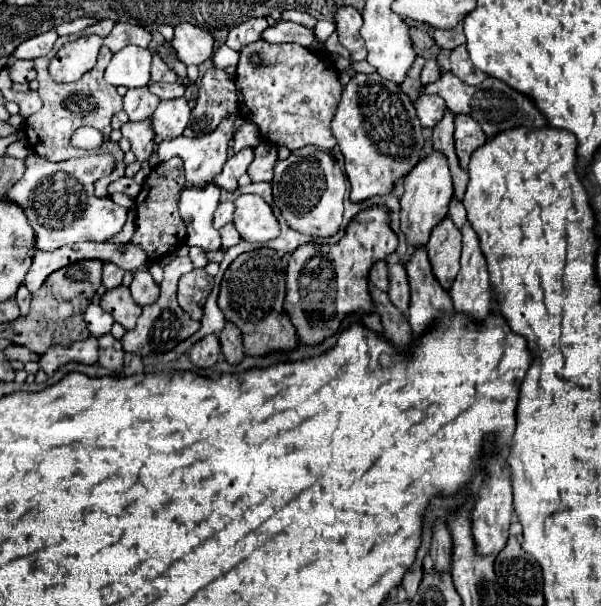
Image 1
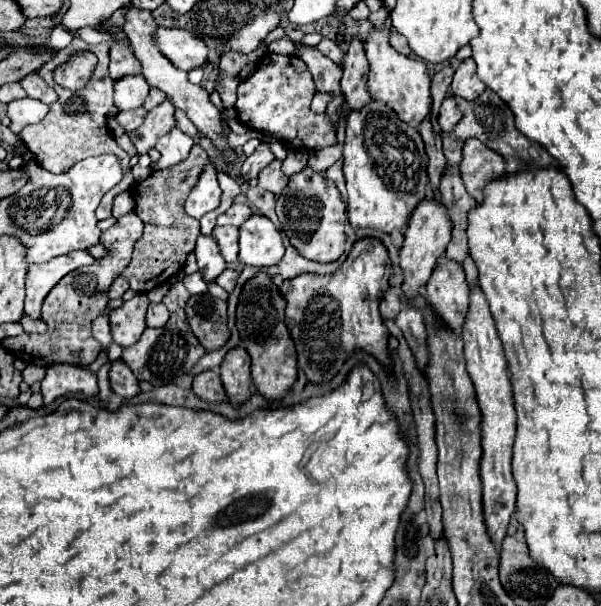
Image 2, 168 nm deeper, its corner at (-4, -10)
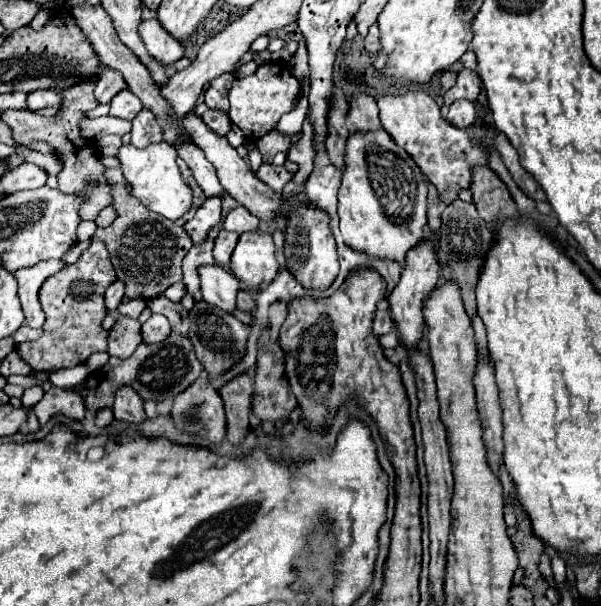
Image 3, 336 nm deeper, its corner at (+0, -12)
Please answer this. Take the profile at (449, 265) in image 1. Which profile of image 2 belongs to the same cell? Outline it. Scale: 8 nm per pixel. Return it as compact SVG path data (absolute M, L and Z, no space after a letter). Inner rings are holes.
M441 258L425 284L425 298L453 332L461 334L469 304L469 286L459 262Z

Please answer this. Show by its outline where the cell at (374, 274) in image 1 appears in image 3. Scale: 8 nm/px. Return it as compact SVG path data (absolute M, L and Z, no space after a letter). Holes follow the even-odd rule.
M377 310L375 320L373 320L373 334L379 338L379 336L389 334L389 332L393 332L393 330L395 330L395 324L393 324L389 312L387 312L387 310Z

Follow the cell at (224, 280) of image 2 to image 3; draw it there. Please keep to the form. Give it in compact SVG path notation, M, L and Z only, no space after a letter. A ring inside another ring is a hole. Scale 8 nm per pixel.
M239 292L239 296L237 296L237 306L239 306L239 310L251 314L251 312L255 310L253 294L251 294L251 292Z

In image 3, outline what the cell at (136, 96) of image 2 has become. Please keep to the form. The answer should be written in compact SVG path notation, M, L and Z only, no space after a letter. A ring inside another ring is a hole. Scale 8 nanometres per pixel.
M123 90L123 92L119 92L119 94L113 98L113 102L111 102L111 112L109 112L109 114L115 116L115 118L133 120L133 118L141 112L141 108L143 108L141 100L139 100L133 92Z

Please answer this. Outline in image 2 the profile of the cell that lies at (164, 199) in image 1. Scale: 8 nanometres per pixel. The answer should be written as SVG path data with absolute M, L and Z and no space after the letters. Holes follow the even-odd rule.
M195 144L183 162L171 166L171 170L153 172L147 180L137 184L133 192L137 204L135 212L143 220L145 230L143 236L135 242L131 262L123 272L135 292L149 292L151 288L167 282L183 268L187 254L195 248L195 238L199 236L199 220L187 216L183 204L189 196L189 190L195 186L205 162L207 152Z

